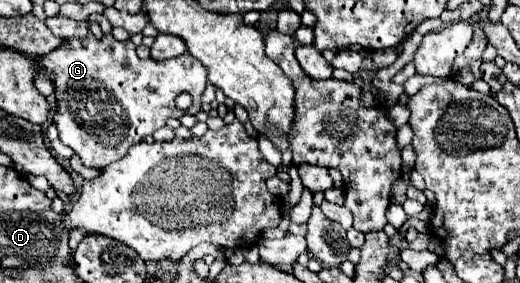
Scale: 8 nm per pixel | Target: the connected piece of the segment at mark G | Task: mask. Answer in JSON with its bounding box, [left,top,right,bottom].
[36,33,208,169]

